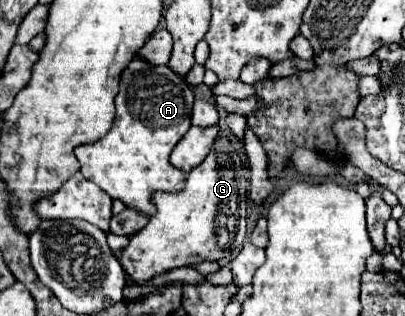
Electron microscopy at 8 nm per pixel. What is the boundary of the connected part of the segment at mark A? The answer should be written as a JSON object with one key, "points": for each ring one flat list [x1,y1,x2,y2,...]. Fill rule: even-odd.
{"points":[[135,56,121,72,115,106,117,114,111,130,93,144,77,146,75,156,87,180,125,206,151,216,155,214,155,204,151,202,155,190,177,192,183,188,185,174,169,164,169,154,191,128,193,90,169,66,153,66,145,58]]}

